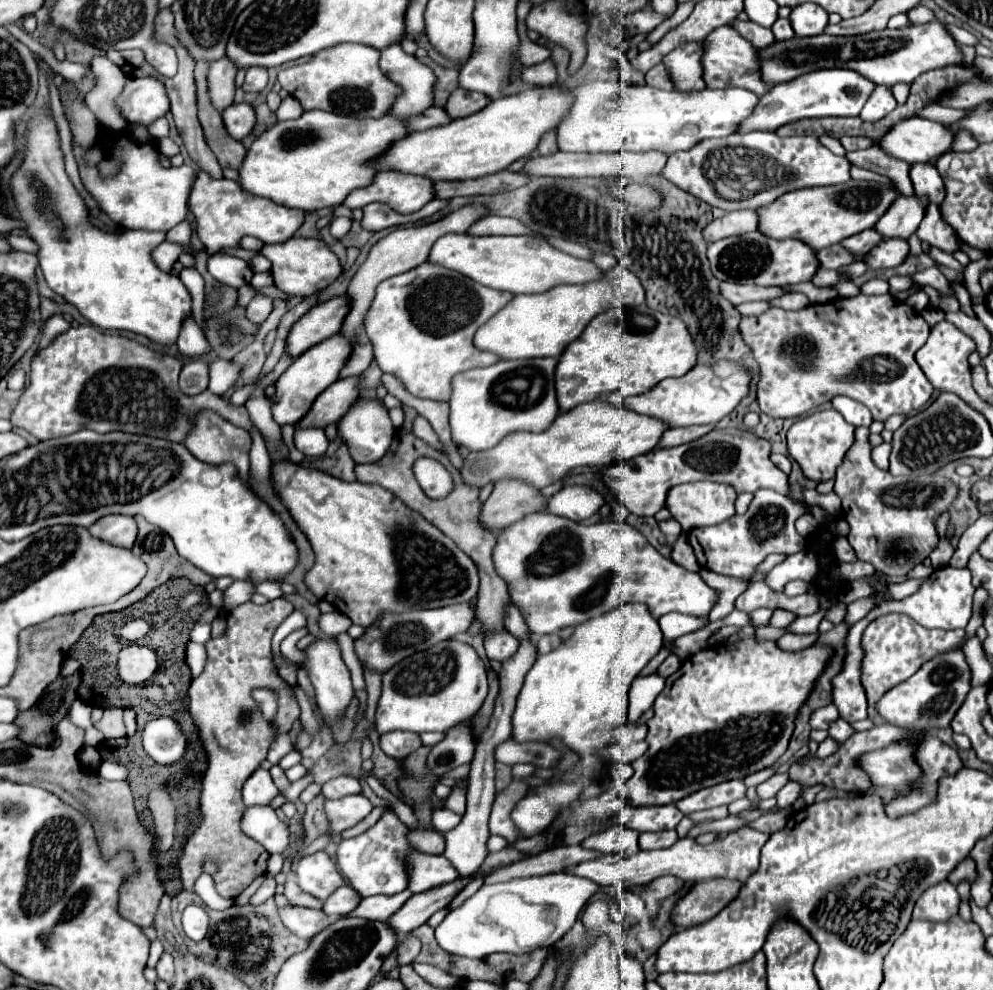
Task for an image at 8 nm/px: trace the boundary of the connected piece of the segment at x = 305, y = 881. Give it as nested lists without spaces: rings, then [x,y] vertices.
[[[325,851],[301,859],[295,875],[299,887],[317,899],[327,899],[339,885],[345,885],[335,861]]]

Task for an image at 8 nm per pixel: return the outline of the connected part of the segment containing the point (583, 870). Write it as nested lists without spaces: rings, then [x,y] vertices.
[[[751,827],[737,829],[729,833],[725,839],[719,839],[711,845],[697,845],[693,839],[679,839],[675,845],[657,851],[639,851],[633,857],[623,855],[603,855],[593,861],[579,863],[569,873],[577,873],[579,877],[587,877],[597,885],[613,885],[617,889],[627,889],[629,885],[647,885],[649,881],[661,875],[675,875],[683,881],[703,881],[713,877],[725,877],[733,881],[745,881],[759,867],[759,851],[769,839],[767,833],[755,831]]]

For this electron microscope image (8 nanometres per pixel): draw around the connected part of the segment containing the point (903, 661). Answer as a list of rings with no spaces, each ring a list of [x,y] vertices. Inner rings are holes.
[[[887,613],[871,621],[861,639],[863,647],[861,681],[867,693],[869,707],[875,707],[875,701],[885,691],[911,677],[925,661],[931,661],[931,657],[947,653],[949,649],[959,649],[963,639],[965,639],[965,629],[955,629],[955,631],[923,629],[921,625],[917,625],[917,621],[911,621],[911,617],[901,613]]]

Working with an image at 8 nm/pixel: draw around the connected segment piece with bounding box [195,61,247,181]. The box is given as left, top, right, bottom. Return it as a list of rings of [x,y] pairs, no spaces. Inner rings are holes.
[[[197,63],[195,67],[195,79],[197,79],[197,101],[199,101],[199,121],[203,125],[205,131],[205,141],[211,147],[211,151],[215,153],[219,165],[223,167],[223,175],[225,179],[239,179],[239,169],[241,163],[247,155],[243,143],[231,139],[223,127],[223,119],[221,113],[213,109],[209,95],[207,95],[207,63]]]

